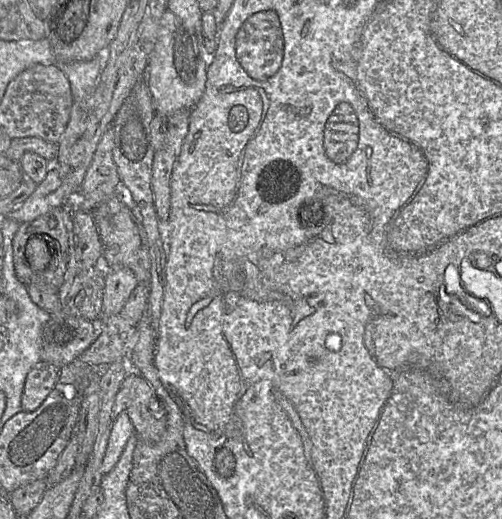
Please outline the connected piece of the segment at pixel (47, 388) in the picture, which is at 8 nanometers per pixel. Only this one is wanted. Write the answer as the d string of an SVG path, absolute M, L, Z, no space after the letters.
M40 360L27 374L21 398L22 411L38 409L55 387L60 368Z

